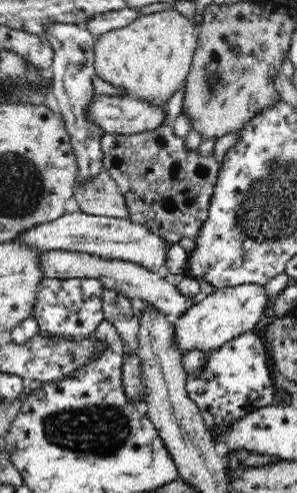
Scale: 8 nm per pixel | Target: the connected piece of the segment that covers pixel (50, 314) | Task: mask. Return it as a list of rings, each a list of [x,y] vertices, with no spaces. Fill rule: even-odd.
[[[94,278],[40,280],[36,303],[31,314],[38,323],[38,335],[48,335],[52,339],[66,339],[76,343],[92,336],[100,321],[105,319],[102,305],[105,290],[103,284]]]

